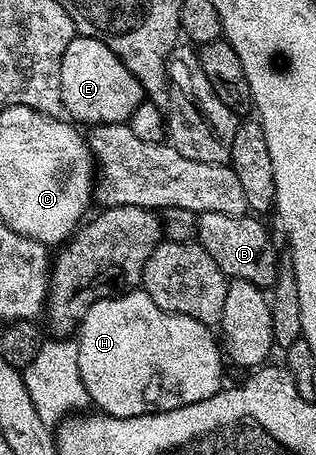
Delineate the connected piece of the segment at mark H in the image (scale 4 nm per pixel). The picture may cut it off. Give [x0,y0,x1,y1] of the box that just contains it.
[77,289,225,419]

